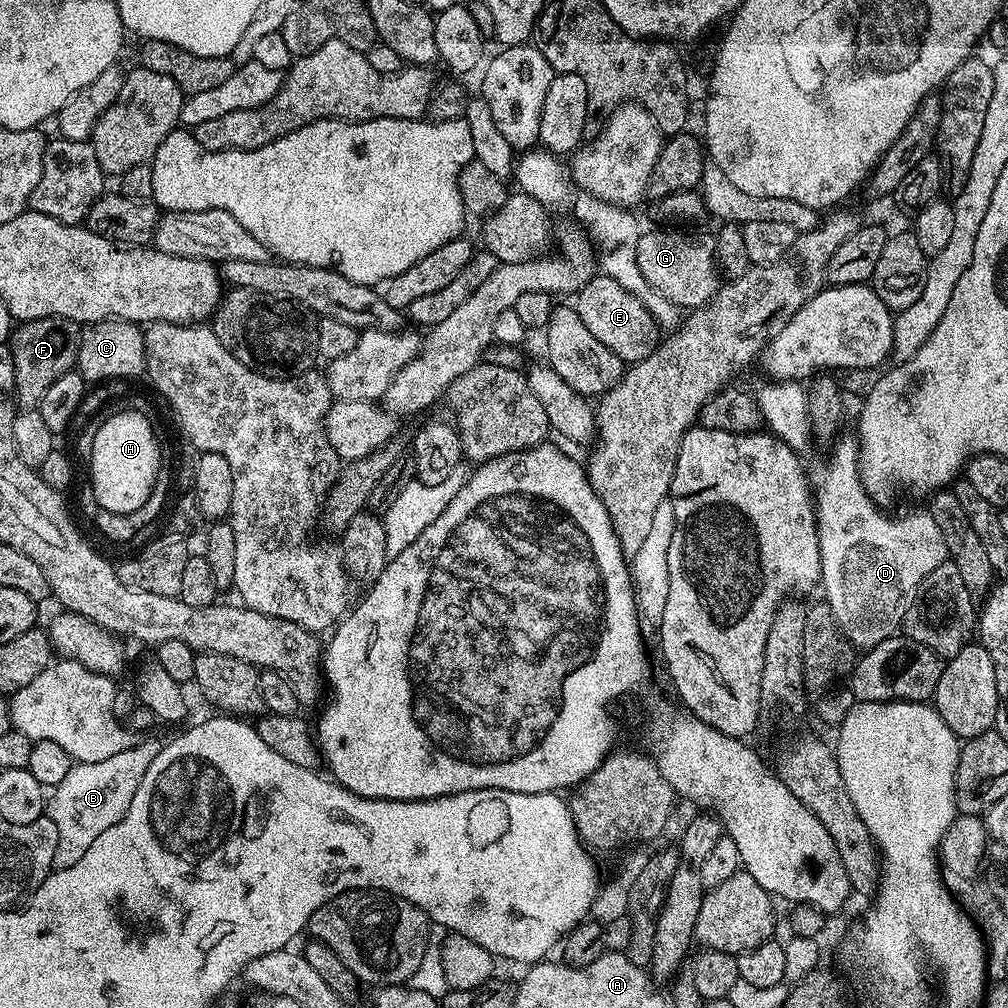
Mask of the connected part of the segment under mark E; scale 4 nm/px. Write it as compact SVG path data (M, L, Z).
M597 274L590 282L586 282L586 286L582 286L582 290L575 293L574 307L586 330L590 330L590 334L594 334L594 338L598 338L598 342L602 342L602 346L606 346L606 350L610 350L618 359L623 360L625 365L637 364L642 358L649 356L662 339L662 329L656 325L650 310L646 310L646 306L642 306L642 302L638 302L638 298L630 294L630 290L618 286L618 282L614 282L614 278L609 276Z

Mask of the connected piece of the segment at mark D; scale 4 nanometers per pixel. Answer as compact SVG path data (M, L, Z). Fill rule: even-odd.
M840 438L831 445L832 453L828 456L828 461L814 472L814 503L816 505L816 533L818 534L818 546L820 547L820 584L824 588L823 599L830 606L832 617L836 620L836 625L840 628L840 633L850 641L853 648L857 650L867 650L878 646L886 638L897 635L901 631L904 615L912 599L916 596L918 586L924 581L924 576L930 574L930 570L938 570L949 559L946 550L946 542L942 542L942 530L938 530L938 522L926 510L920 512L908 512L905 516L887 516L879 508L877 501L864 488L864 483L860 481L860 446L855 439L844 440Z

